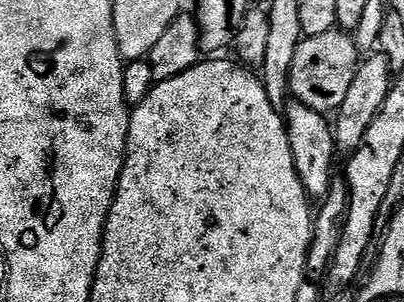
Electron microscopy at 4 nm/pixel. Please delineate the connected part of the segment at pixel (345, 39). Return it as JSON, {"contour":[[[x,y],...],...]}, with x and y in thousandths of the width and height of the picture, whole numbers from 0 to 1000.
{"contour":[[[839,93],[797,106],[797,119],[752,126],[738,146],[738,172],[728,172],[728,212],[718,225],[720,321],[792,377],[819,381],[854,328],[894,192],[874,116]]]}

